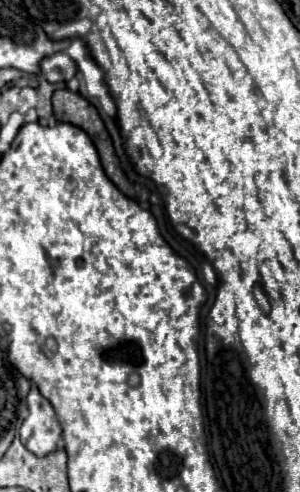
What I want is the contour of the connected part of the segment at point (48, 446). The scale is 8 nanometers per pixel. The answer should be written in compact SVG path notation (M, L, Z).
M32 384L28 394L28 418L20 428L22 444L36 456L46 456L58 448L62 428L52 404Z

